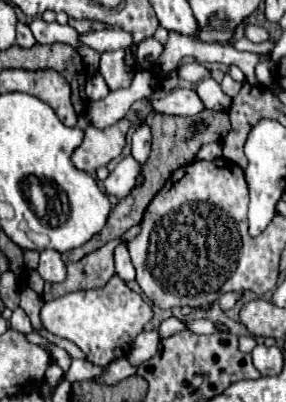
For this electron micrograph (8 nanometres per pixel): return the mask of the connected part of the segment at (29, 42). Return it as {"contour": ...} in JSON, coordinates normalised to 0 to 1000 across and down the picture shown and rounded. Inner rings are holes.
{"contour":[[[63,57],[63,72],[56,72],[56,107],[63,107],[70,117],[91,117],[91,122],[126,107],[126,97],[119,97],[119,87],[112,87],[112,77],[105,77],[105,67],[98,67],[91,57]]]}

